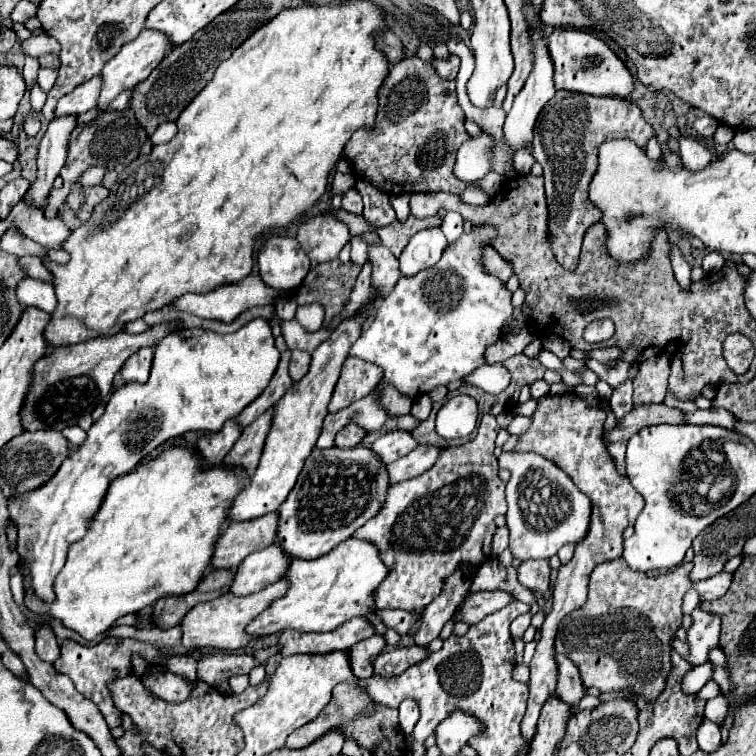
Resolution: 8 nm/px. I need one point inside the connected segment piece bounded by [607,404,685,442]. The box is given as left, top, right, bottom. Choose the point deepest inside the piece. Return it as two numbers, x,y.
644,414

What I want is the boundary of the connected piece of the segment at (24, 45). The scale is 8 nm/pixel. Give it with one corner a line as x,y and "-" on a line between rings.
43,32
43,34
33,34
29,40
21,42
21,52
25,56
39,58
45,52
51,52
53,56
59,56
61,48
59,48
59,42
53,36
49,36
49,34

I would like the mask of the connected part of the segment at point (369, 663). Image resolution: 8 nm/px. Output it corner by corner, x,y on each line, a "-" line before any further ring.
383,636
365,638
349,648
349,664
353,674
373,674
373,660
385,648

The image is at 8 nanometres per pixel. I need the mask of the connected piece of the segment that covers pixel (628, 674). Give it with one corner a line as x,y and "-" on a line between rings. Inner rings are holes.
623,558
599,564
591,572
587,602
583,604
583,608
573,610
569,616
565,616
563,622
559,624
559,630
555,636
555,650
559,654
565,654
569,660
573,660
573,664
579,668
583,684
587,688
595,686
601,692
633,688
637,694
645,696
645,700
655,700
663,692
665,678
671,670
669,652
671,652
671,642
675,638
675,632
677,632
677,628
681,628
681,616
683,616
681,602
683,602
685,592
689,588
697,588
697,592
701,594
701,600
711,602
715,598
721,598
731,586
733,576
729,572
719,572
717,576
713,576
709,580
701,580
701,582
693,584
689,580
691,568
693,568
691,562
681,562
677,568
671,568
665,574
649,578
643,572
631,570

